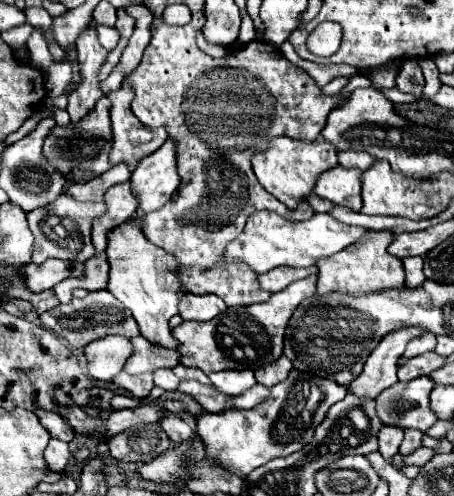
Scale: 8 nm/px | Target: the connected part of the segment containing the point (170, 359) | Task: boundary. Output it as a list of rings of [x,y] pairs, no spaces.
[[[144,337],[130,339],[134,345],[132,355],[128,357],[124,369],[128,373],[146,373],[146,371],[156,371],[160,367],[176,367],[180,363],[180,353],[176,349],[162,349],[162,347],[152,347]]]

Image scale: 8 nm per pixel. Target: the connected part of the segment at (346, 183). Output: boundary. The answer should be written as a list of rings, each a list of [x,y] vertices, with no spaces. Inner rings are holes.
[[[338,165],[330,171],[324,171],[324,175],[320,173],[314,185],[314,193],[336,205],[360,211],[362,207],[360,175],[362,175],[360,169],[344,169]]]

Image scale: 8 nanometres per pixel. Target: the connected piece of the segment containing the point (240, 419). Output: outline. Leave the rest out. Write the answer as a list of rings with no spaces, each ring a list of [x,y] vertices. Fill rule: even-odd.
[[[294,371],[286,381],[272,387],[270,397],[254,409],[226,409],[222,413],[200,415],[196,421],[196,433],[206,447],[206,455],[212,457],[220,467],[232,473],[238,471],[240,475],[248,475],[274,457],[286,457],[294,451],[300,451],[300,447],[312,439],[314,427],[322,423],[328,409],[344,397],[346,385],[338,385],[336,381],[324,377],[314,377],[300,383],[300,371]]]

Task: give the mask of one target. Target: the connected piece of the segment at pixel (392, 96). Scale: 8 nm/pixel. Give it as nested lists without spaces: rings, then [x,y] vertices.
[[[396,87],[394,89],[388,89],[388,91],[384,91],[386,95],[388,95],[388,99],[392,101],[392,103],[412,103],[412,101],[416,101],[417,98],[414,95],[408,95],[408,93],[402,93],[402,91],[398,91]]]

